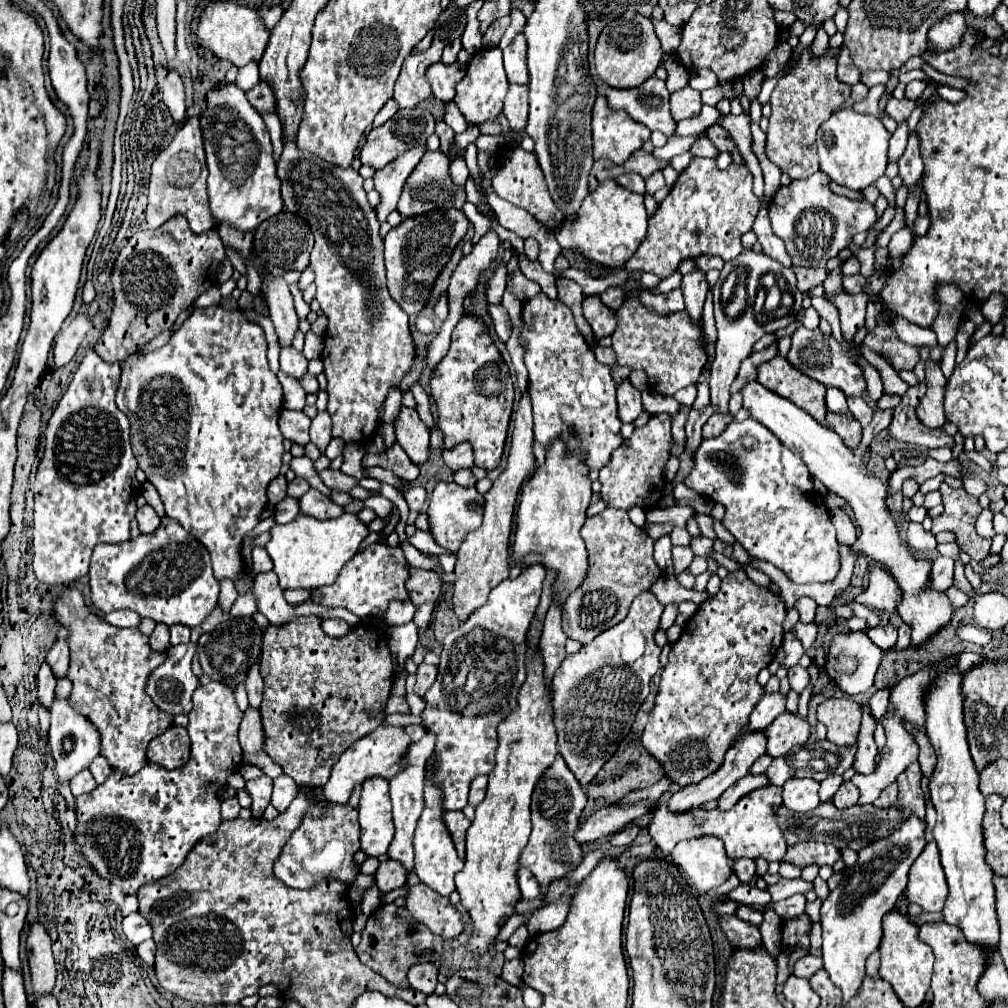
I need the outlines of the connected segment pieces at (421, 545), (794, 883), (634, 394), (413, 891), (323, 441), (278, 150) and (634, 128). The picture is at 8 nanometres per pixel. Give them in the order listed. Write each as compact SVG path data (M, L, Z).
M416 530L414 536L410 536L410 544L416 546L418 550L428 550L428 554L436 554L436 556L452 554L450 551L440 548L440 546L434 542L434 538L432 538L428 532L422 532L422 530Z
M780 878L774 886L768 886L768 892L770 892L772 900L778 902L778 900L784 900L784 898L788 898L788 896L792 896L796 893L806 894L806 892L812 892L812 884L802 878Z
M626 380L618 386L618 418L620 422L634 422L642 414L640 392Z
M410 886L410 896L406 902L410 914L444 940L452 940L462 934L464 924L456 906L452 906L448 898L436 894L428 886Z
M322 410L322 412L316 414L316 418L312 418L310 442L314 442L320 448L320 452L324 452L330 440L332 440L332 434L330 434L330 414L326 410Z
M262 114L268 130L270 130L270 136L272 136L272 146L274 146L274 158L278 160L278 156L282 154L282 124L278 120L278 116L266 116Z
M598 94L592 110L592 140L594 140L594 158L608 158L614 164L622 164L634 150L638 150L650 130L632 122L628 114L612 110L604 98Z

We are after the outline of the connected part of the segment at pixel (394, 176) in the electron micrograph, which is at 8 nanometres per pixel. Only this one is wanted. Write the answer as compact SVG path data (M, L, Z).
M414 146L412 150L400 154L400 158L394 158L388 166L376 172L374 184L376 184L378 194L382 196L382 202L376 208L380 222L386 222L388 214L396 210L404 182L410 176L410 172L416 168L416 164L422 160L424 152L426 152L426 146Z

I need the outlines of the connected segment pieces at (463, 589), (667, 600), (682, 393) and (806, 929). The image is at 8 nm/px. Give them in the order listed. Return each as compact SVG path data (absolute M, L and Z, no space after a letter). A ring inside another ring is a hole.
M522 394L522 400L516 410L516 420L514 420L514 434L512 434L512 448L508 456L508 466L506 470L494 480L490 492L484 494L484 520L482 526L474 532L470 532L460 550L456 552L456 568L454 568L454 596L452 596L452 606L460 622L466 622L468 616L484 606L488 600L490 590L500 582L506 580L510 574L510 532L512 532L512 516L514 516L514 506L516 506L516 496L522 486L522 482L534 474L536 470L536 460L532 454L532 404L528 394Z
M672 574L670 576L660 576L658 580L654 580L652 586L650 586L650 592L656 598L660 598L660 602L664 606L666 604L680 604L680 602L686 602L686 600L692 600L694 604L700 606L708 598L708 592L698 592L698 590L682 588Z
M695 385L688 386L682 390L679 390L674 394L674 398L680 403L691 407L694 403L697 395L697 388Z
M806 914L794 918L794 920L788 920L784 926L782 926L782 948L786 950L792 950L796 946L804 946L808 948L810 946L810 918Z

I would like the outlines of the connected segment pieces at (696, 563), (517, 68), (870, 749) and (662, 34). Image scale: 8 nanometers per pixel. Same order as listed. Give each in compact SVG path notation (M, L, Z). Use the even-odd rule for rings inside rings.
M695 556L688 567L688 571L694 576L698 576L708 569L708 558L705 556Z
M518 34L514 42L504 50L504 68L506 68L506 76L510 84L528 84L524 34Z
M864 704L864 718L862 718L862 730L858 736L858 752L854 760L854 770L858 774L872 774L876 768L876 742L874 742L874 728L876 720L870 716L868 706Z
M652 20L652 22L654 22L654 30L656 30L656 34L658 34L660 42L662 42L664 52L666 54L674 54L676 48L680 46L680 40L682 40L680 28L674 28L664 20Z

